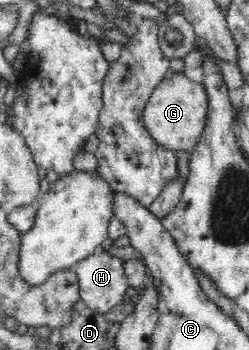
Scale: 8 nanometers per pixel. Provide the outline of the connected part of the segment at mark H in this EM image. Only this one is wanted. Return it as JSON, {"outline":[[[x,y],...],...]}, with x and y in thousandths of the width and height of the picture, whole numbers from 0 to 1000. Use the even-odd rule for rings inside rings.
{"outline":[[[406,711],[305,754],[321,857],[349,880],[430,897],[526,831],[494,743]]]}

